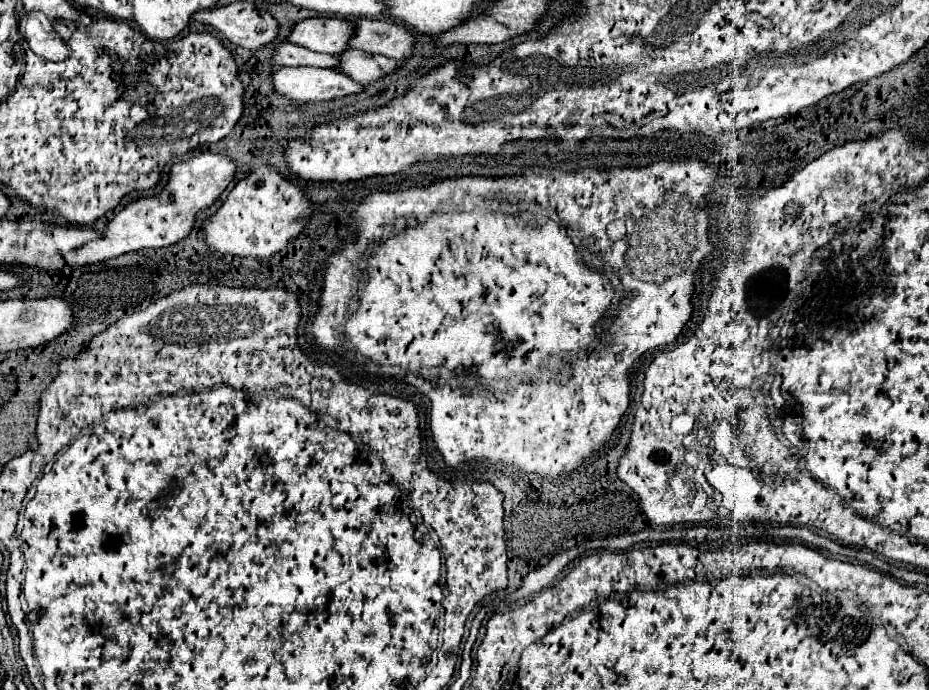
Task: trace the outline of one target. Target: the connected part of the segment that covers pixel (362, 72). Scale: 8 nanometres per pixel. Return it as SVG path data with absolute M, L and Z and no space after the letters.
M344 50L340 54L340 68L334 70L352 76L352 80L358 80L360 84L366 84L392 72L394 68L396 68L396 60L390 60L386 56L378 56L378 54L372 56L360 50Z

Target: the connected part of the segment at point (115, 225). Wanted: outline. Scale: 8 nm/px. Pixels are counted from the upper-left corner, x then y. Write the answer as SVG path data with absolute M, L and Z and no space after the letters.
M202 154L194 156L186 162L178 162L172 166L168 174L168 182L160 190L160 194L148 198L140 196L132 202L128 202L120 212L116 212L100 238L92 240L92 244L82 244L78 250L74 248L72 252L66 252L64 262L66 266L84 266L92 262L100 262L106 258L114 258L120 254L136 252L142 248L162 248L180 242L186 238L192 230L194 216L210 206L230 184L232 176L236 172L236 166L230 158L220 156L220 154Z

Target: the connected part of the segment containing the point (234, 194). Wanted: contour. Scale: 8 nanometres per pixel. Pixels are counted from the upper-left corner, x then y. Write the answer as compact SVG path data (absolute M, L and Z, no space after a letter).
M258 168L236 182L224 204L204 220L202 232L212 252L234 256L270 258L290 238L296 238L308 222L312 206L304 192L274 168Z

